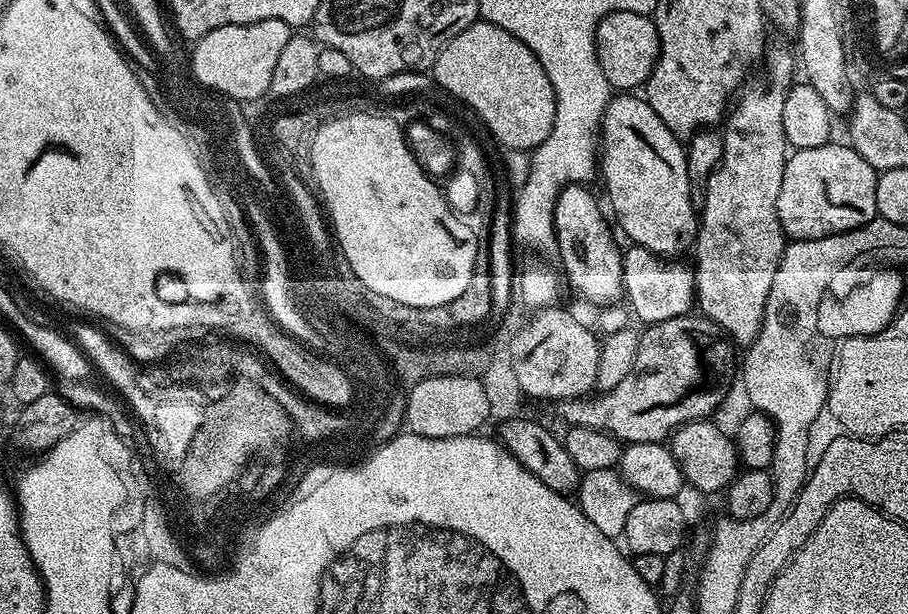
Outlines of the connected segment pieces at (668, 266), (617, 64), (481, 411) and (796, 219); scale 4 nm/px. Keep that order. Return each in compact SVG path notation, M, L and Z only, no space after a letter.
M628 246L622 252L623 299L628 300L632 312L647 326L666 322L670 318L687 316L693 311L696 298L696 273L691 267L676 264L675 259L655 256L650 250Z
M611 12L604 16L596 27L596 53L598 66L602 66L602 74L606 74L606 82L610 82L613 90L639 89L647 84L648 75L652 72L660 53L660 39L655 19L651 15L643 16L637 12Z
M435 376L426 378L422 382L411 385L407 389L407 400L405 402L405 414L403 423L407 431L414 436L422 438L458 438L459 436L470 436L481 431L484 423L489 423L490 403L486 398L486 390L480 378L474 376Z
M836 143L801 148L788 157L776 209L789 241L826 238L861 228L877 219L876 169L871 168L847 143Z

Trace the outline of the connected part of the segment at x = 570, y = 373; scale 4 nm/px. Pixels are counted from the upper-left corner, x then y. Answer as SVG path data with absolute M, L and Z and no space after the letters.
M560 308L535 311L511 342L512 368L525 397L540 400L581 399L593 391L601 341L574 315Z

